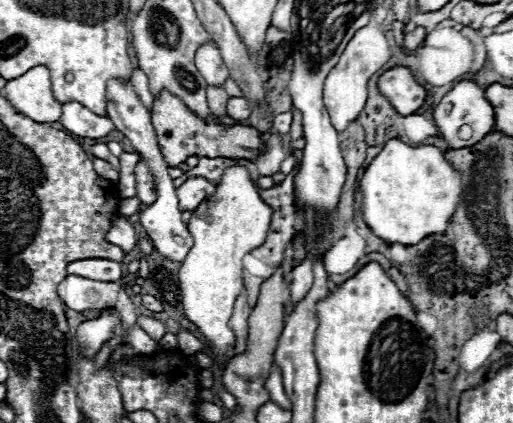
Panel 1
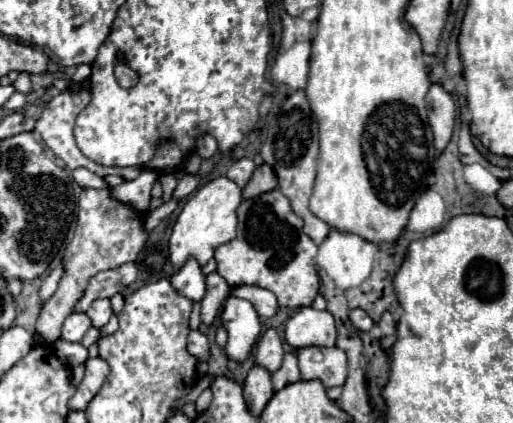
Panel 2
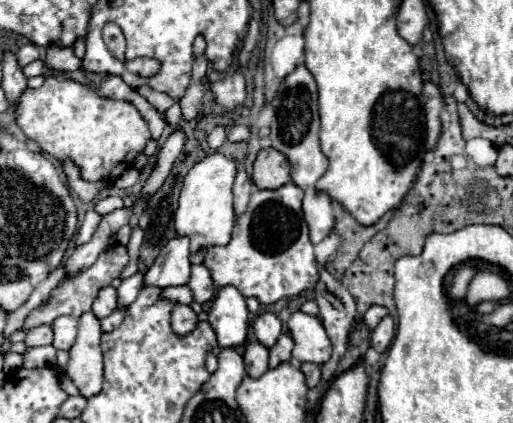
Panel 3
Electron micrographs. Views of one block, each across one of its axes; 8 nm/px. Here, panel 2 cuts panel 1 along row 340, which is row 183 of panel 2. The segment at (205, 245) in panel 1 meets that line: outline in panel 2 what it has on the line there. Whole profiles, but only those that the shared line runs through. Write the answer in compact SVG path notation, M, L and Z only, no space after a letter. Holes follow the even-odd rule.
M228 178L210 180L206 186L198 188L196 194L190 196L170 236L170 262L174 270L184 266L188 258L196 258L198 264L204 266L214 256L214 250L220 244L226 244L232 238L236 238L236 208L240 206L240 202L242 202L242 190L236 186L236 182Z

